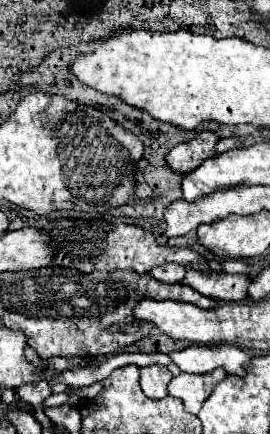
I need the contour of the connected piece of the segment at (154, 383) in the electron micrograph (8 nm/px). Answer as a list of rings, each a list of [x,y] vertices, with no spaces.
[[[145,366],[141,368],[141,388],[149,398],[165,398],[167,396],[167,384],[171,380],[171,372],[167,366]]]

